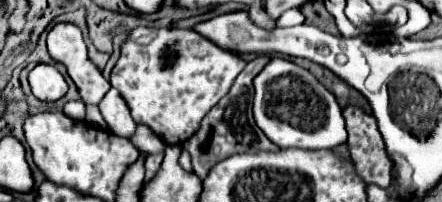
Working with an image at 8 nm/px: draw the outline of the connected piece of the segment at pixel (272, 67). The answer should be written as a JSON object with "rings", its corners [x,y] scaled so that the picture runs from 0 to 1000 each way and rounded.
{"rings":[[[611,297],[606,327],[575,386],[575,525],[570,564],[588,644],[602,653],[602,683],[620,703],[629,733],[692,733],[692,743],[751,743],[783,703],[783,634],[774,535],[765,525],[756,465],[733,436],[697,347],[661,317],[656,297]]]}

